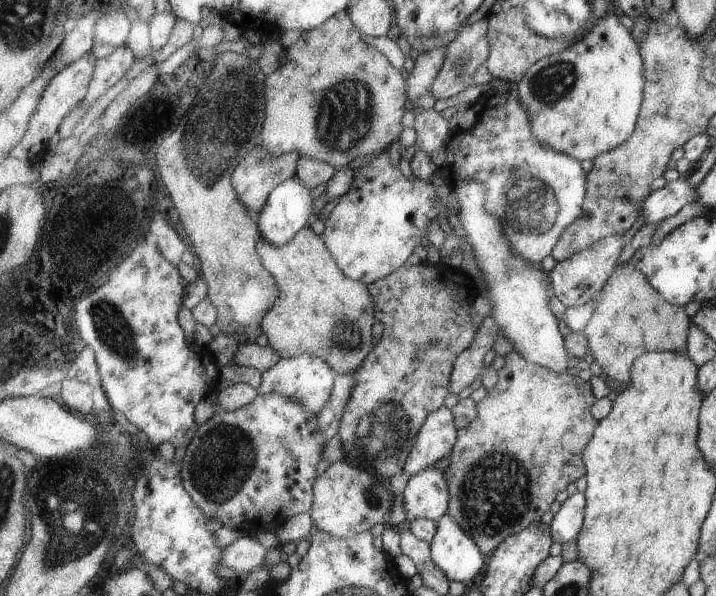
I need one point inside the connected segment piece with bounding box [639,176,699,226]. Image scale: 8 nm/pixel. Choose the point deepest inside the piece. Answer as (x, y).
(664, 203)

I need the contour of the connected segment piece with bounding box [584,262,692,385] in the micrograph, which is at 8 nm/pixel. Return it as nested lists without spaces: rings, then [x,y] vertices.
[[[630,262],[623,263],[609,278],[605,288],[595,298],[597,306],[591,322],[584,332],[589,340],[589,359],[594,359],[603,370],[604,376],[613,380],[631,384],[633,365],[637,358],[648,352],[675,352],[688,354],[689,330],[692,329],[692,317],[687,316],[685,308],[667,302],[664,295],[653,288],[652,283],[641,270],[637,270]]]

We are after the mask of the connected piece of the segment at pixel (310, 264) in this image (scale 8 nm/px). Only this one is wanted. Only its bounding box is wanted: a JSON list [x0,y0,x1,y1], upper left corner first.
[258,227,377,374]

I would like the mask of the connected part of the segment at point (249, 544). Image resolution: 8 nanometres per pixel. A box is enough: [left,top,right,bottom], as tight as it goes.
[223,535,267,573]

